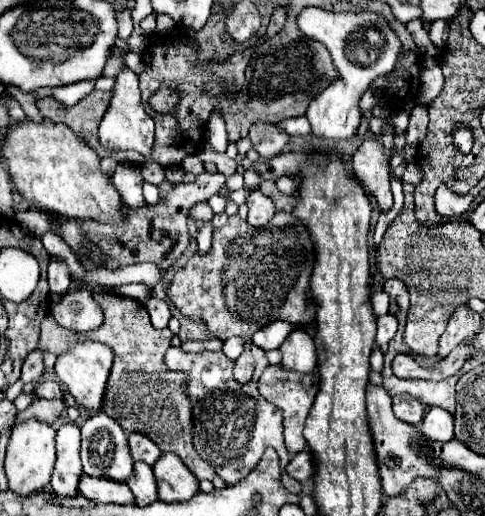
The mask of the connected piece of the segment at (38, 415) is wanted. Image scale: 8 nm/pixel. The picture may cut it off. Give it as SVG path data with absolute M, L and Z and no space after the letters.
M34 399L26 411L18 413L18 419L16 419L16 421L38 419L38 421L54 423L54 421L62 415L64 407L66 407L66 405L64 405L62 399Z

